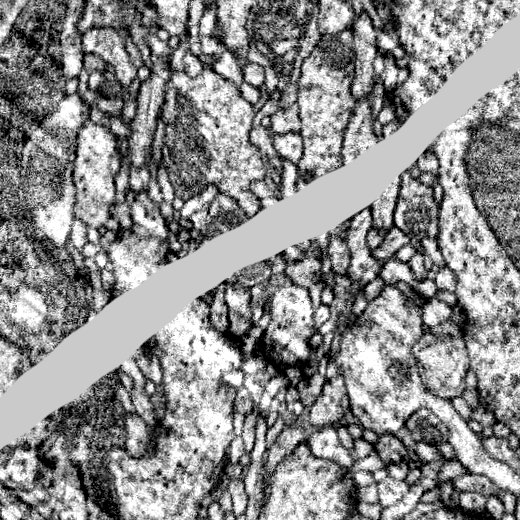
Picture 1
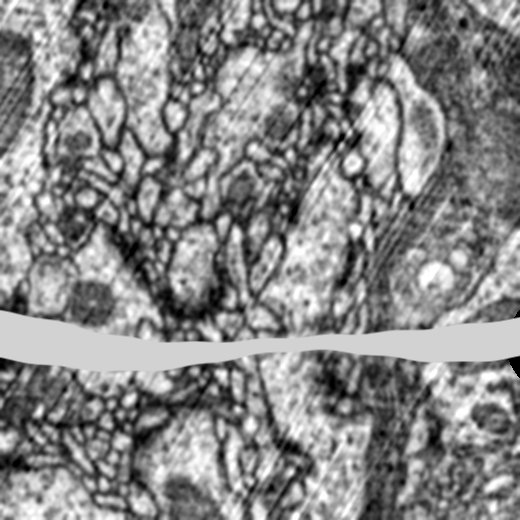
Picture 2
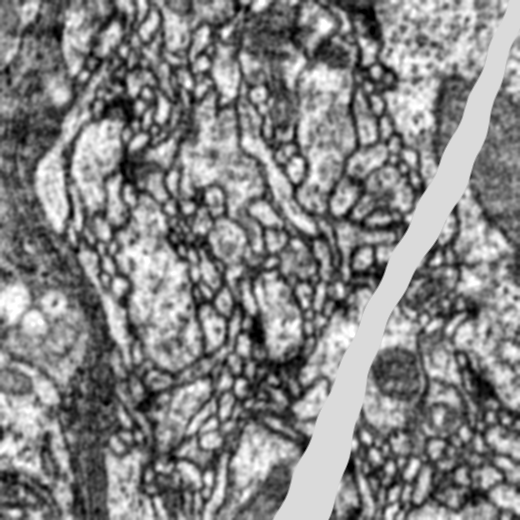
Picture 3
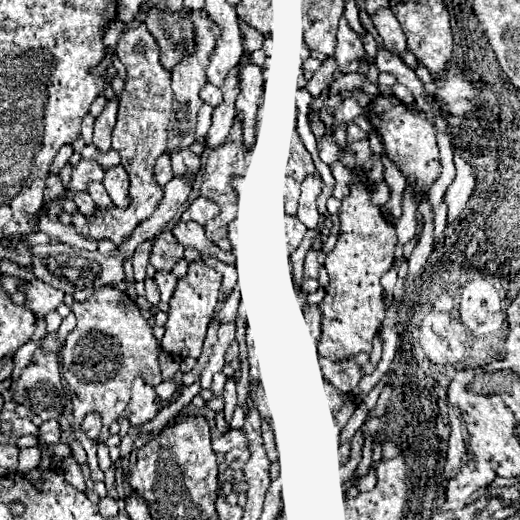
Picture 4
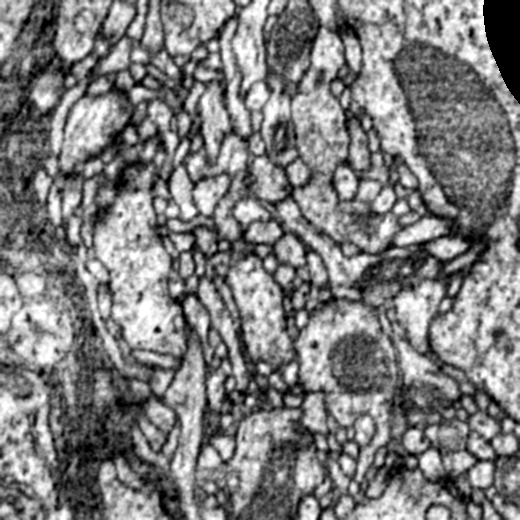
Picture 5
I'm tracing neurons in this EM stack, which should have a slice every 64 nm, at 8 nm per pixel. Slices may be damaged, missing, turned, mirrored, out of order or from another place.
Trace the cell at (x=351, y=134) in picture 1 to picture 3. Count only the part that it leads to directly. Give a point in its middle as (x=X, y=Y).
(x=367, y=160)

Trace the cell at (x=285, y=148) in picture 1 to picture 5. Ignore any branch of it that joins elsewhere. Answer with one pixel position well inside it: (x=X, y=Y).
(x=298, y=174)

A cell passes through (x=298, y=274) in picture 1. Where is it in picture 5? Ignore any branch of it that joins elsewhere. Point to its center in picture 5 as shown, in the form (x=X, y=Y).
(x=289, y=251)

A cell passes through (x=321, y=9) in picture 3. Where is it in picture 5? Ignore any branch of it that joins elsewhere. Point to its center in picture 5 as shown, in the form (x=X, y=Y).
(x=289, y=49)

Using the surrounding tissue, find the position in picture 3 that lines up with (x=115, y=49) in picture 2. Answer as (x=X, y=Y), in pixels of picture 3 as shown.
(x=353, y=102)

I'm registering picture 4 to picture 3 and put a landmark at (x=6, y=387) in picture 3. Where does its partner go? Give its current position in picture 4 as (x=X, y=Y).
(x=500, y=388)

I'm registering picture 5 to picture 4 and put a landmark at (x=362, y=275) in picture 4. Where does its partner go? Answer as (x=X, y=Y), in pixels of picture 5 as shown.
(x=132, y=273)

